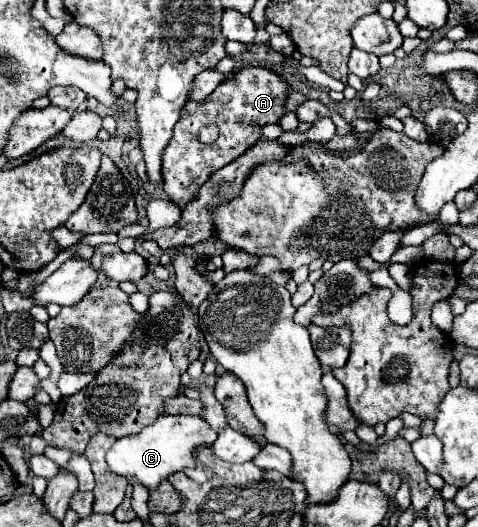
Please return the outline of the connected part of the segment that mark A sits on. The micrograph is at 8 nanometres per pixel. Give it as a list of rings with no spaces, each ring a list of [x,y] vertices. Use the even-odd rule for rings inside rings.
[[[244,66],[234,76],[226,78],[206,100],[186,102],[184,116],[176,122],[176,132],[162,154],[162,180],[166,196],[180,208],[198,198],[200,184],[208,180],[212,172],[236,160],[252,144],[262,138],[262,126],[278,124],[288,112],[284,102],[290,94],[290,86],[274,70],[262,66]],[[206,124],[216,124],[220,136],[214,144],[200,144],[198,132]]]

